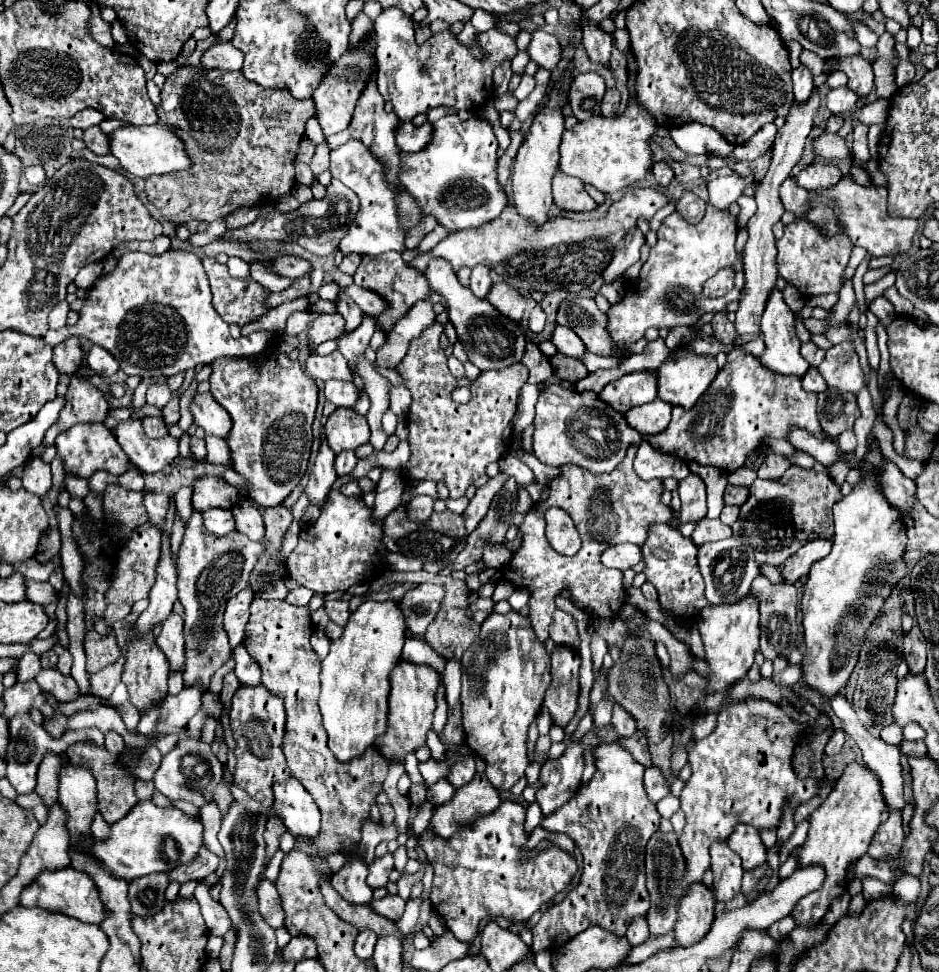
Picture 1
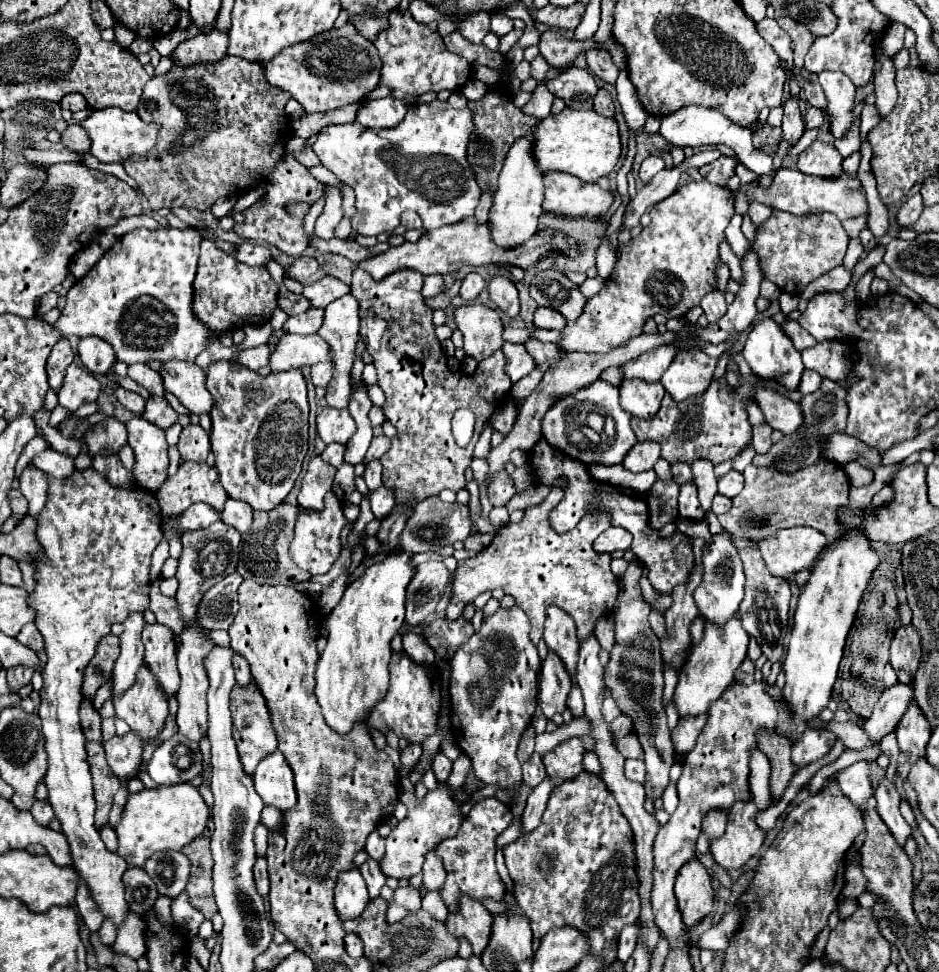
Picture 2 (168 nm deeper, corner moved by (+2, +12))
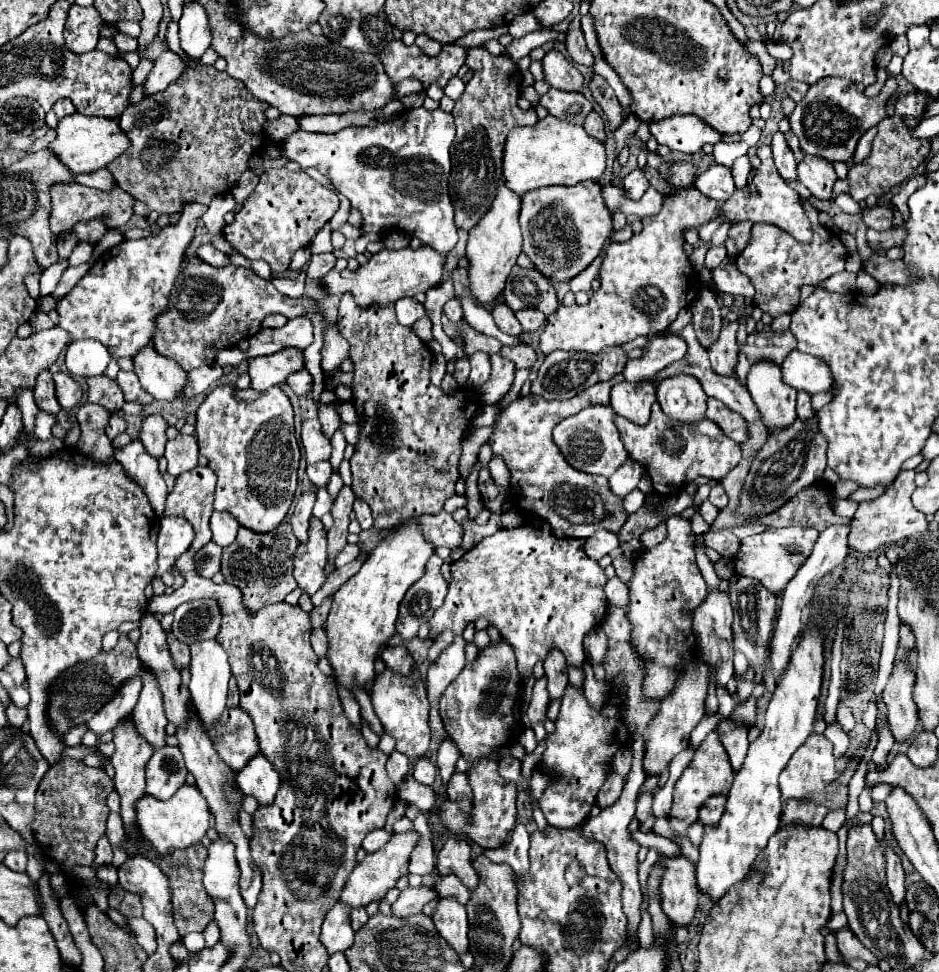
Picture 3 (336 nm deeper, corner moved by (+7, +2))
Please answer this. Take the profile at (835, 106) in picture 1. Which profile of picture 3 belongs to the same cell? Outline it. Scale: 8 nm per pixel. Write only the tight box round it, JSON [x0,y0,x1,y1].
[788,76,898,162]

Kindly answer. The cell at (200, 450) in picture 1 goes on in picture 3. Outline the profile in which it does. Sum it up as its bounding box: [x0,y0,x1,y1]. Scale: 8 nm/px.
[164,434,198,476]

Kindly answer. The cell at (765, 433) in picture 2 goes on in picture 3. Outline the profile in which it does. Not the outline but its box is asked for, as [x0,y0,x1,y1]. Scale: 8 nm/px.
[706,398,748,444]

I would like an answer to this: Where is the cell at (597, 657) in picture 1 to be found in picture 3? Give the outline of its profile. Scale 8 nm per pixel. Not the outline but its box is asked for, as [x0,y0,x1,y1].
[568,666,586,688]

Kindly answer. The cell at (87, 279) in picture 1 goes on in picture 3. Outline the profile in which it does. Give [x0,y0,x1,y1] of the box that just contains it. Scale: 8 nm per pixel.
[70,242,92,266]

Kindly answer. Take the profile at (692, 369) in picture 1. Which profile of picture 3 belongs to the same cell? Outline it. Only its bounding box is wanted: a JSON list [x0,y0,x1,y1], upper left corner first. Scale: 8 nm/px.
[658,376,706,422]

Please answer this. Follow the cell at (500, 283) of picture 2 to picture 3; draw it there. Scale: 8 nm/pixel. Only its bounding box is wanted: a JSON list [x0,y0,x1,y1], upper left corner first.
[492,304,522,336]

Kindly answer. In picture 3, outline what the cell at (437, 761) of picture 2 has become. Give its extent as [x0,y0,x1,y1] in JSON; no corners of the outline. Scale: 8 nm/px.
[412,758,438,784]

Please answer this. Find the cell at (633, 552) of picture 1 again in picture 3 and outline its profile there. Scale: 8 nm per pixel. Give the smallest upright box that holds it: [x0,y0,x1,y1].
[584,530,618,560]

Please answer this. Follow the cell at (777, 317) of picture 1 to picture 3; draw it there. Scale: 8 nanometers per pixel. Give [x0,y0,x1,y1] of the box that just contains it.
[746,360,796,432]

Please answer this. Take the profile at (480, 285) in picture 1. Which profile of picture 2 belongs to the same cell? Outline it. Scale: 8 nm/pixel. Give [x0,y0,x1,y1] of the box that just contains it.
[459,272,485,300]

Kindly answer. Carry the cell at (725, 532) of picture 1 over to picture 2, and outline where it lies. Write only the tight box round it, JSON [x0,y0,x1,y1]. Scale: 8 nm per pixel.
[677,518,711,540]

